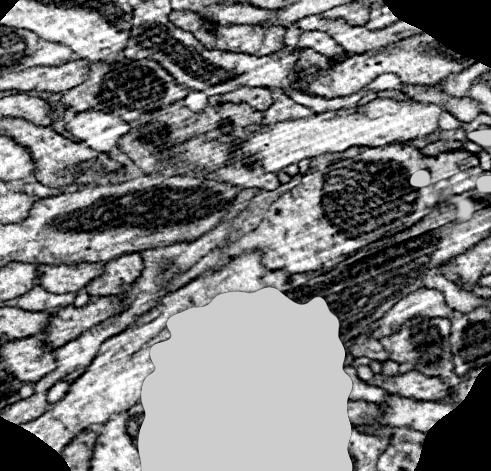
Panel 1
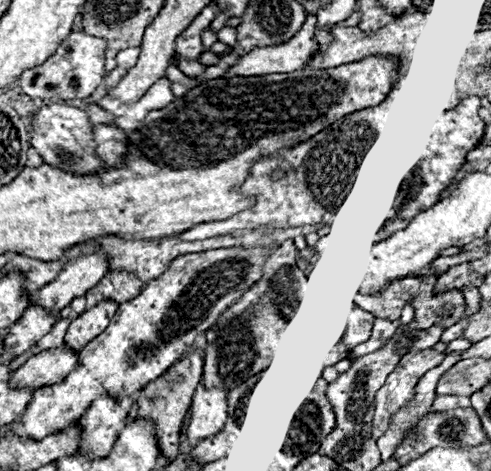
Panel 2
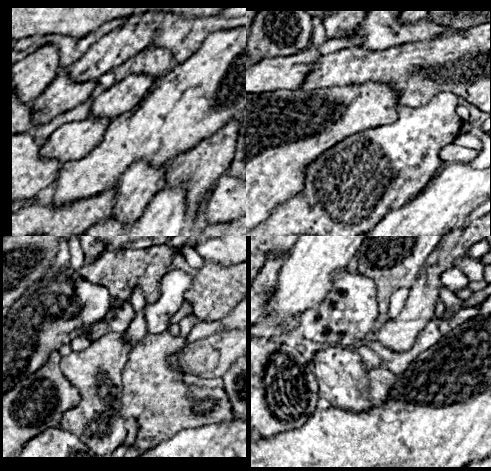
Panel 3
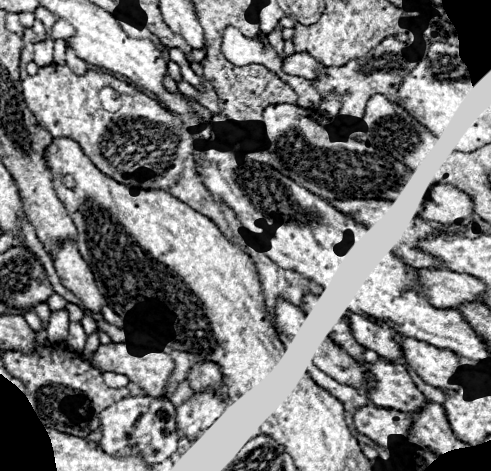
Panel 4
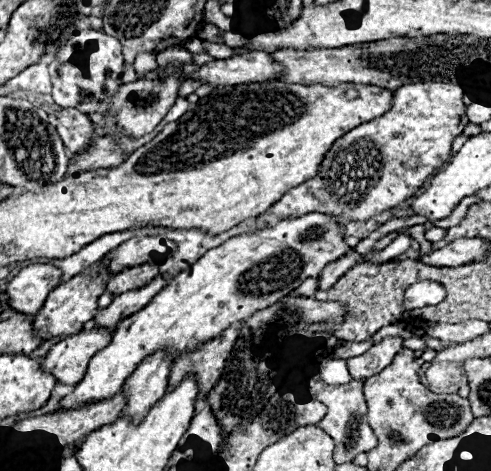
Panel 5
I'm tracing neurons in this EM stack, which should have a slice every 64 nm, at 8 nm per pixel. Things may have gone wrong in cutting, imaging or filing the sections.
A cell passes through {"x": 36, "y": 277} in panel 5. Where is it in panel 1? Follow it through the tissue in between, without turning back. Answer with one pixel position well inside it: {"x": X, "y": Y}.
{"x": 30, "y": 359}

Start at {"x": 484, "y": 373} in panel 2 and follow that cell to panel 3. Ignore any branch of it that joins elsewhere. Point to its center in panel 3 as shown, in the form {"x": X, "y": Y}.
{"x": 210, "y": 358}

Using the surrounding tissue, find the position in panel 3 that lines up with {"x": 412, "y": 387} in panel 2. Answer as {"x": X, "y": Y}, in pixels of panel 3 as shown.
{"x": 157, "y": 367}

